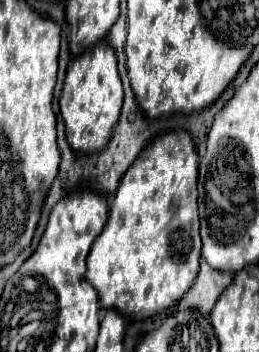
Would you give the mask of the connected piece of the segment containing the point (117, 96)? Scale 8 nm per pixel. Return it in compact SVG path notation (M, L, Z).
M105 40L95 44L91 52L85 52L83 56L71 62L71 68L67 68L67 78L59 104L61 116L65 120L67 142L73 150L99 152L107 146L107 142L113 136L113 126L117 124L121 114L123 86L117 74L115 52Z

